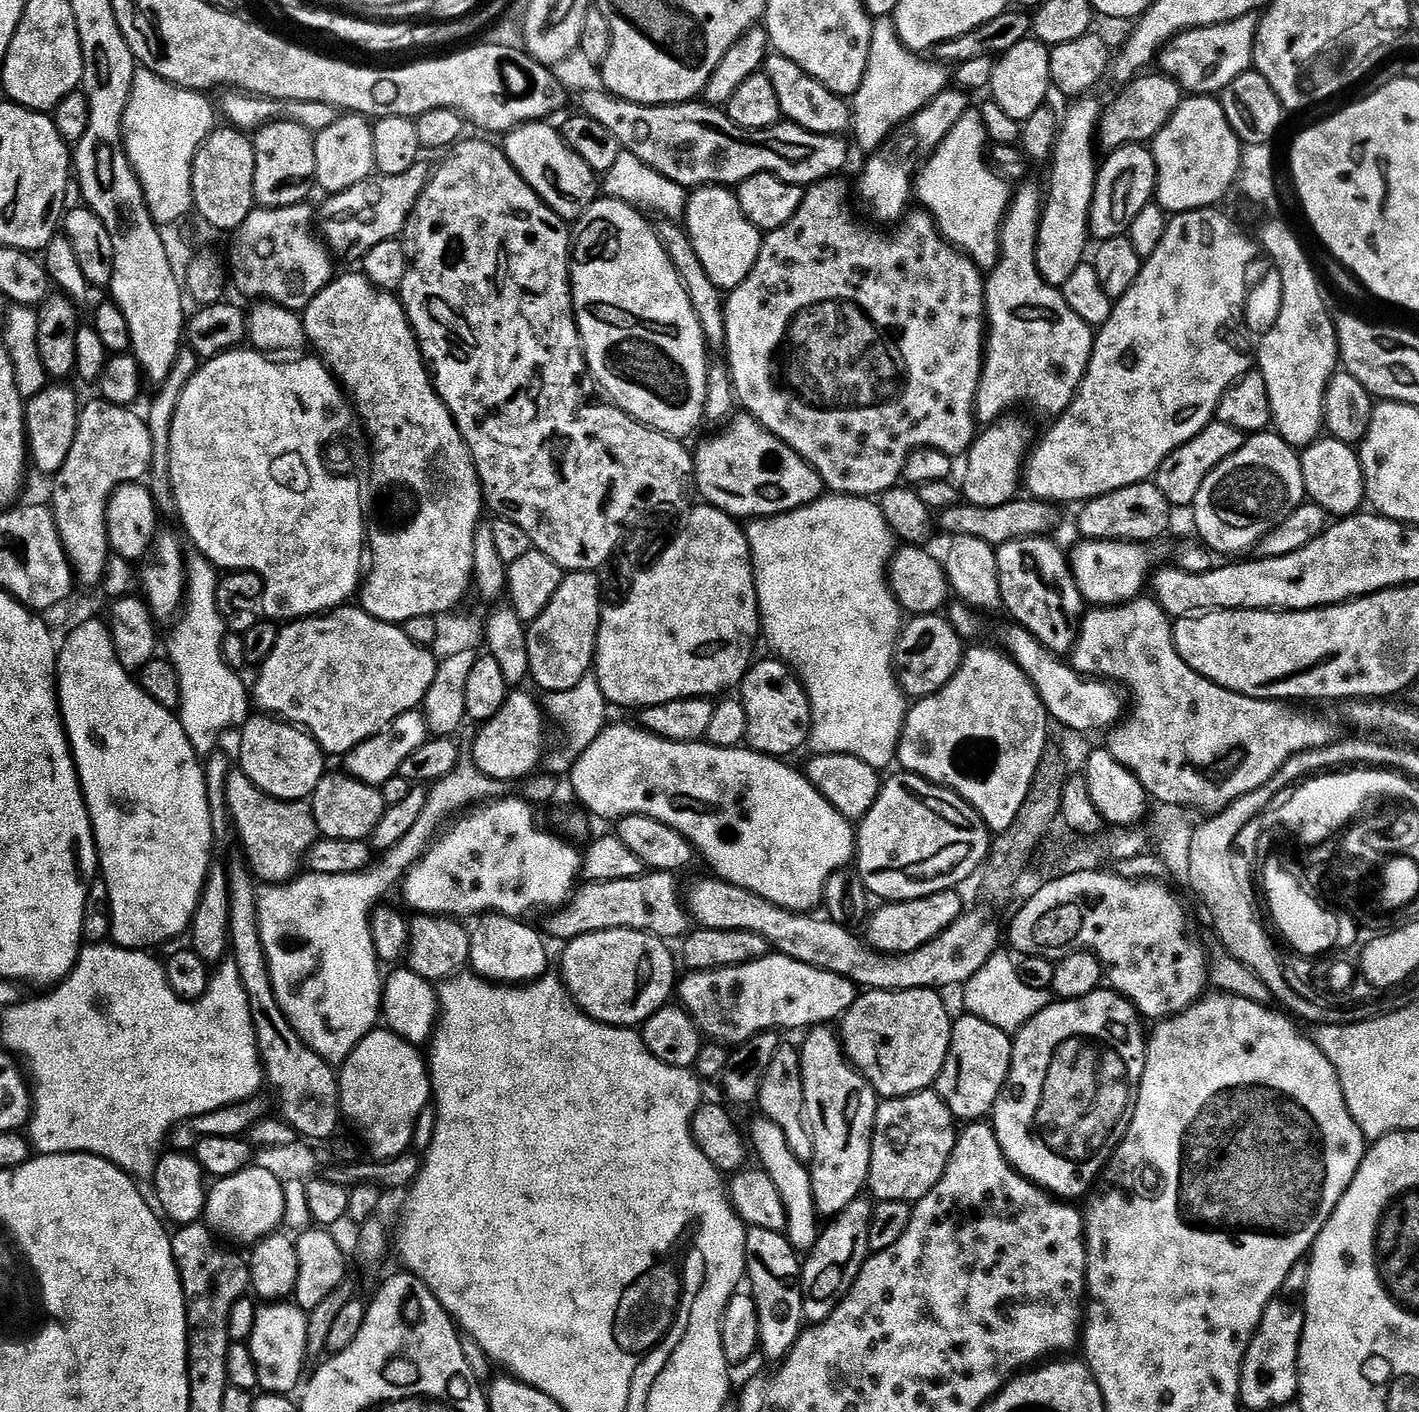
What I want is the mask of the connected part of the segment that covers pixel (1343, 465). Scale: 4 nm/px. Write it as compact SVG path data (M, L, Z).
M1317 438L1300 452L1300 465L1307 499L1322 506L1332 518L1355 516L1365 507L1364 475L1360 465L1359 451L1340 440Z

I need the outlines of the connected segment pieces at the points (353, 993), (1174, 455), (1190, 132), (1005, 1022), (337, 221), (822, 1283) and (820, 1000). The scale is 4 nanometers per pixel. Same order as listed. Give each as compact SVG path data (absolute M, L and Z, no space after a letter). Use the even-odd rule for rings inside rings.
M462 762L454 766L446 778L431 785L422 818L414 822L410 834L406 834L398 846L383 853L367 870L354 874L305 871L286 884L269 884L259 889L260 937L266 954L270 954L268 960L280 960L282 950L290 946L312 946L320 950L316 960L320 956L322 970L318 976L320 982L316 984L324 992L318 992L318 1000L310 1000L314 1010L310 1014L318 1014L318 1018L310 1018L308 1024L312 1026L302 1024L302 1030L308 1034L305 1044L309 1044L329 1064L342 1065L362 1038L377 1027L382 1016L384 980L382 972L380 976L382 961L374 950L372 937L372 900L382 899L395 884L397 887L403 881L412 865L424 855L441 831L440 823L444 819L447 821L463 813L469 806L503 797L504 788L505 781L490 778L475 763Z
M1213 419L1212 423L1206 425L1201 432L1194 434L1190 442L1178 446L1178 450L1174 450L1164 459L1162 466L1158 466L1154 483L1158 486L1158 490L1162 490L1162 494L1166 494L1173 509L1191 509L1198 498L1198 490L1202 490L1202 482L1206 482L1208 475L1222 462L1226 462L1230 454L1238 454L1245 439L1245 433L1234 430L1234 426L1226 426L1226 422Z
M1192 94L1181 99L1178 110L1151 141L1150 147L1156 163L1154 200L1165 213L1219 205L1219 200L1237 183L1242 141L1237 138L1215 95Z
M999 948L986 960L982 966L963 985L964 1010L972 1016L982 1018L983 1021L990 1022L992 1026L997 1026L1004 1033L1014 1036L1025 1025L1037 1016L1043 1009L1046 1009L1054 1002L1054 994L1051 989L1039 990L1031 989L1018 977L1017 961Z
M416 161L405 173L373 174L357 186L329 195L316 212L316 226L325 245L337 256L359 261L380 242L397 239L404 231L420 192L427 184L425 161Z
M861 1196L858 1199L855 1199L854 1202L850 1202L849 1206L839 1213L839 1215L833 1217L833 1220L829 1223L830 1226L826 1227L826 1225L821 1229L819 1236L817 1238L817 1242L815 1246L807 1251L805 1260L803 1261L801 1270L800 1270L800 1289L802 1290L802 1310L804 1311L804 1319L807 1323L810 1324L820 1324L822 1321L825 1321L826 1318L830 1316L837 1308L837 1306L841 1303L845 1296L847 1296L849 1290L852 1288L854 1281L857 1280L858 1274L861 1272L862 1266L868 1260L871 1252L869 1250L869 1226L870 1226L870 1218L872 1217L872 1206L873 1201L868 1199L867 1197Z
M779 954L747 960L735 968L692 972L685 980L683 977L682 984L692 995L686 1003L692 1019L701 1025L712 1024L713 1030L721 1036L717 1037L724 1042L739 1041L745 1034L769 1030L808 1030L813 1026L829 1025L839 1021L844 1012L854 1006L858 995L858 986L849 976L818 970L814 966L806 966L806 962Z

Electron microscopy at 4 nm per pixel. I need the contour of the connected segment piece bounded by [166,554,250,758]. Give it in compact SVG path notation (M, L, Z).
M192 554L187 557L186 571L188 587L182 605L182 615L171 625L173 628L168 636L166 656L176 667L182 690L178 709L182 730L186 730L186 738L190 738L196 755L207 758L215 750L220 735L227 728L235 729L248 719L250 688L240 681L241 673L223 660L226 625L220 617L216 601L216 587L220 581L216 565L204 556Z

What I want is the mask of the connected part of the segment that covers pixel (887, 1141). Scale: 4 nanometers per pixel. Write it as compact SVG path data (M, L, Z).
M936 1091L885 1099L877 1107L876 1124L872 1128L867 1191L872 1191L877 1201L915 1202L930 1194L950 1162L957 1135L958 1121Z

